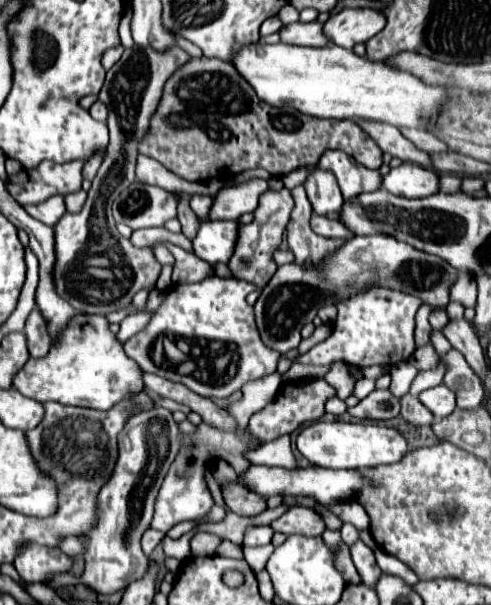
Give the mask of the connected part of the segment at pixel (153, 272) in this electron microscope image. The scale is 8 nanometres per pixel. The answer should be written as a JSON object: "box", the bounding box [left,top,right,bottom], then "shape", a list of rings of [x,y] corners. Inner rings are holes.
{"box":[54,46,190,316],"shape":[[[174,46],[170,52],[154,52],[154,48],[126,48],[122,58],[106,72],[106,82],[102,90],[98,92],[98,100],[106,104],[110,116],[108,116],[108,128],[110,128],[110,146],[108,146],[108,156],[102,162],[96,178],[92,180],[92,188],[88,192],[88,200],[82,208],[80,214],[64,214],[60,222],[54,226],[54,250],[58,256],[58,264],[54,264],[54,284],[58,288],[58,296],[64,296],[70,306],[78,308],[82,314],[100,314],[106,316],[110,312],[126,308],[134,294],[140,290],[152,290],[156,286],[156,280],[160,276],[162,264],[156,260],[152,248],[136,248],[130,238],[120,236],[120,232],[114,226],[112,218],[112,202],[114,198],[128,188],[132,182],[136,182],[134,176],[134,166],[136,166],[136,156],[138,156],[138,140],[144,136],[144,132],[150,126],[150,118],[160,102],[162,88],[170,74],[186,64],[190,56],[180,48]]]}

